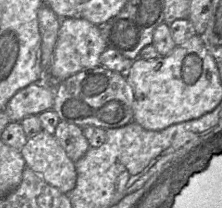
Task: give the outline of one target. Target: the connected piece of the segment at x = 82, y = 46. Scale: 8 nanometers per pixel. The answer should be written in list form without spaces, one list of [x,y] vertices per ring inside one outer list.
[[[79,16],[61,19],[53,61],[47,74],[54,82],[60,82],[83,70],[95,68],[100,65],[100,55],[106,48],[98,26]]]

